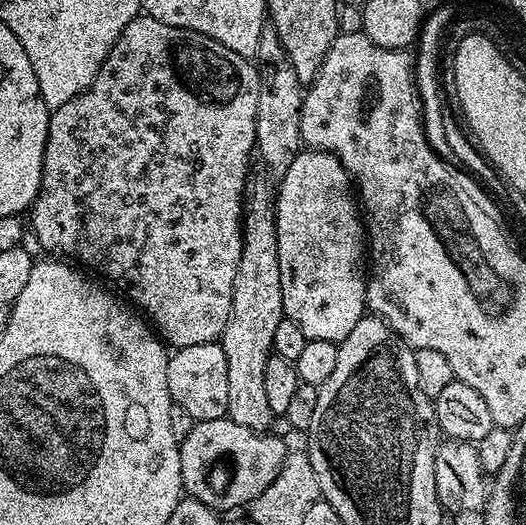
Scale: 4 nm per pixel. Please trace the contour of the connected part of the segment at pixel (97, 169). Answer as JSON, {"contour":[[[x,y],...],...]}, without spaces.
{"contour":[[[139,16],[126,25],[124,32],[108,52],[102,70],[96,75],[92,85],[82,94],[68,100],[68,104],[51,109],[40,192],[28,211],[28,222],[30,218],[39,244],[47,250],[47,255],[73,260],[87,271],[95,270],[90,271],[95,275],[103,274],[107,278],[105,281],[119,295],[127,294],[122,296],[129,299],[149,319],[153,329],[171,347],[218,342],[230,319],[234,281],[242,256],[244,199],[248,193],[246,177],[250,174],[250,157],[253,159],[256,154],[254,141],[257,95],[258,67],[251,59],[224,48],[224,44],[200,32],[172,28],[168,24],[160,24],[160,20]]]}

